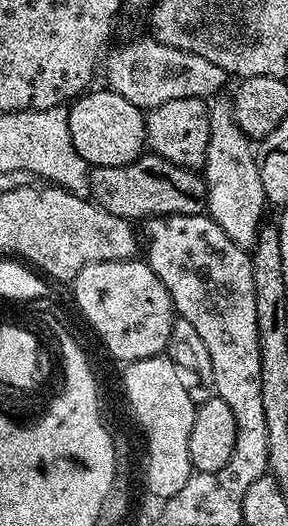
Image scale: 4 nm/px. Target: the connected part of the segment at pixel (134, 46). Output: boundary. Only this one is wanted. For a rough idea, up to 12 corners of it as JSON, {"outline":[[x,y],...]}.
{"outline":[[151,36],[113,45],[107,89],[147,112],[212,100],[230,82],[206,56]]}

